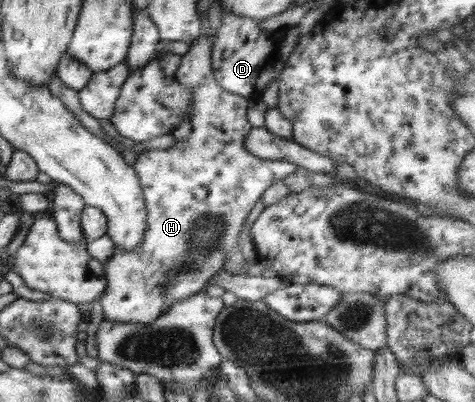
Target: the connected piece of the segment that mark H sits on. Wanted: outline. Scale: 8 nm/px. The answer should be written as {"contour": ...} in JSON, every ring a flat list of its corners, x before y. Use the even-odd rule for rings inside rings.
{"contour":[[207,16,199,17,199,20,202,20,200,35,190,42,190,49,181,56,180,66,174,73,178,82,192,92,189,111,192,131,187,138,176,139,169,148,140,153,131,166,142,187,148,215,140,245,136,245,134,249,114,246,112,257,104,263,107,285,100,297,100,304,105,319,111,323,151,324,170,304,204,292,204,286,224,270,226,258,230,255,237,256,240,230,262,193,298,168,288,160,262,159,244,148,244,138,252,128,247,119,248,100,224,90,216,82,212,70,212,47,208,41,210,24]]}

